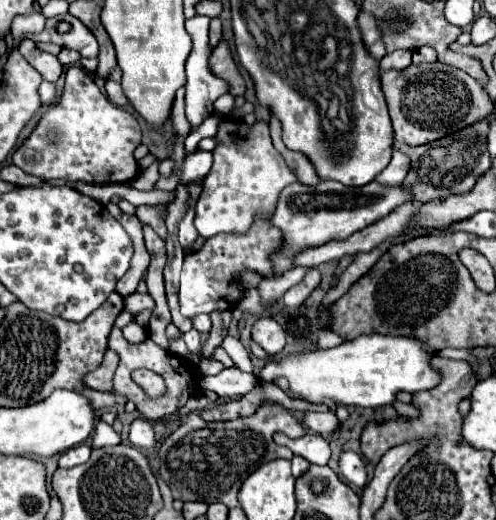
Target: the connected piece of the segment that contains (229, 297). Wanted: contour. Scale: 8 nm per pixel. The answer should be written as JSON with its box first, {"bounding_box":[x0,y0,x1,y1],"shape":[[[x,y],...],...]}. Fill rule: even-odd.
{"bounding_box":[179,221,281,319],"shape":[[[255,221],[245,235],[215,235],[207,239],[199,251],[185,255],[179,289],[181,315],[191,319],[199,313],[225,309],[225,305],[233,309],[237,295],[241,295],[241,287],[235,281],[237,273],[241,269],[255,269],[263,277],[269,277],[269,255],[277,251],[279,241],[281,231],[277,231],[269,221]]]}

